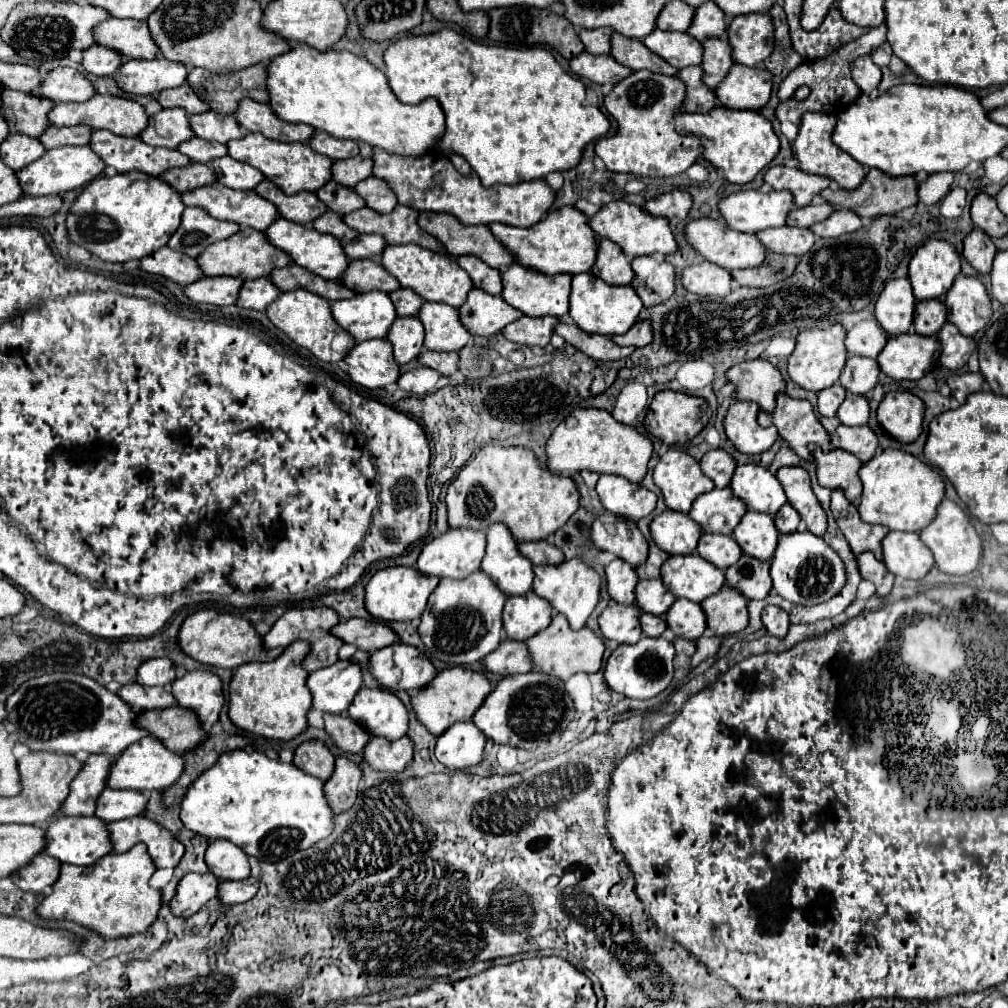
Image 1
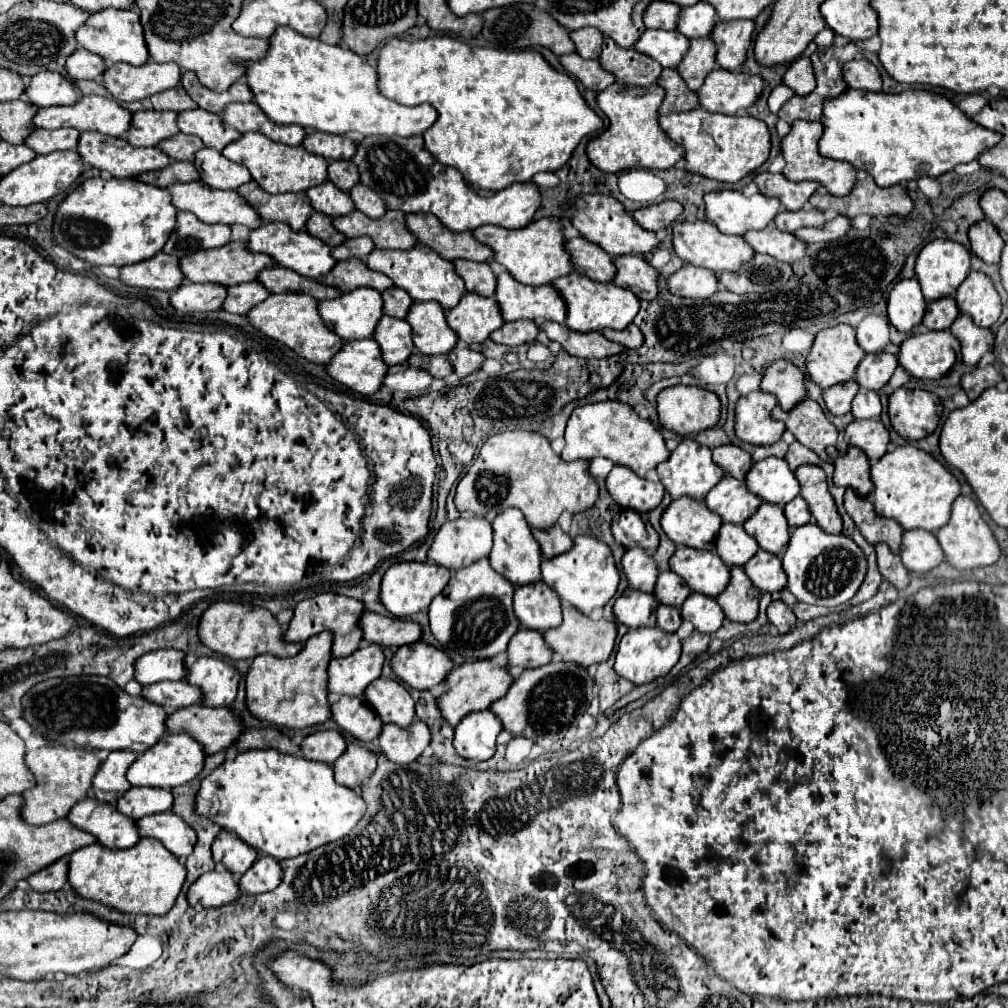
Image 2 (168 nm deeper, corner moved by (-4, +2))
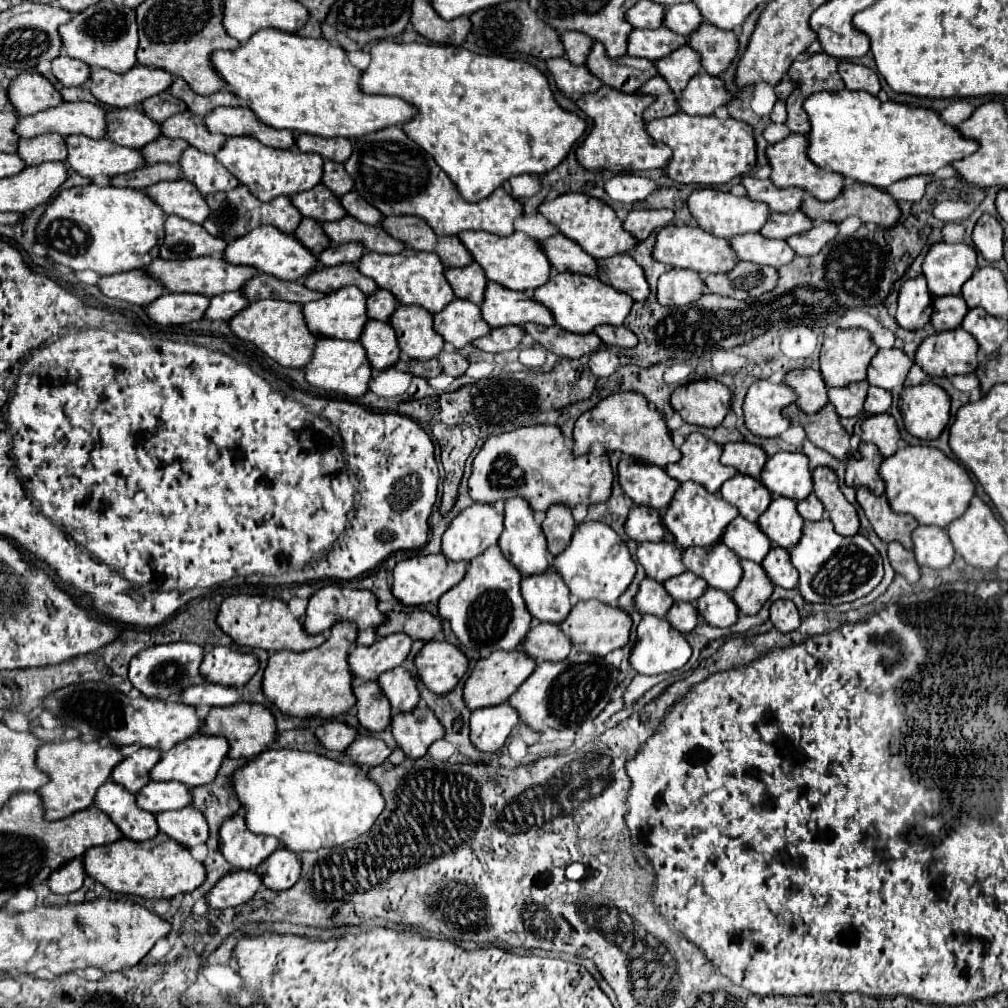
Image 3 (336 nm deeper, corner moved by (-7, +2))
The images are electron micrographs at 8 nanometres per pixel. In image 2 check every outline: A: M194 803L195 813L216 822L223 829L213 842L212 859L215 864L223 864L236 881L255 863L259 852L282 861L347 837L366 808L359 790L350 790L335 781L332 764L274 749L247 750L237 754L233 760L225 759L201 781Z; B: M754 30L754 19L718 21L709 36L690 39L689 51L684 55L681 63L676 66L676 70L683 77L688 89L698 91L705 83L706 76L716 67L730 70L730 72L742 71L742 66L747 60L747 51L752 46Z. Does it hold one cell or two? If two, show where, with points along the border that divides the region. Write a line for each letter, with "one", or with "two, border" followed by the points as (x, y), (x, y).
A: two, border (223, 830), (231, 831), (258, 852)
B: two, border (709, 36), (715, 44), (716, 66)

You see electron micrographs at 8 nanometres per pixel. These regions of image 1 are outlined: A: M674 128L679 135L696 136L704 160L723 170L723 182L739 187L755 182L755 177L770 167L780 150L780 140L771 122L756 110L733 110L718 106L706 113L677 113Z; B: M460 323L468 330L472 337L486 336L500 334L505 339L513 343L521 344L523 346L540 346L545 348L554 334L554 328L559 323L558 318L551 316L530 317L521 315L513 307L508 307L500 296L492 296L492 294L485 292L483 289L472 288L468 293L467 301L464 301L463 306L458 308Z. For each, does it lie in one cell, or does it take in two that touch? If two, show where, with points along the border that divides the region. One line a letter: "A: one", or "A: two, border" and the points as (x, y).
A: one
B: two, border (522, 317), (511, 321), (500, 333)

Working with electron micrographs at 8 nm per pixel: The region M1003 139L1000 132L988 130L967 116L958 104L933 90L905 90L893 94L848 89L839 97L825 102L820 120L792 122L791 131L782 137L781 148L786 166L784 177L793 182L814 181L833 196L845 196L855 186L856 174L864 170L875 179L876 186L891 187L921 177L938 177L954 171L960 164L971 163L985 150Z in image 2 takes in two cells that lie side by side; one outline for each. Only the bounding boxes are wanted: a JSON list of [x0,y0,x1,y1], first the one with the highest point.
[[818,89,1003,187],[781,120,858,196]]

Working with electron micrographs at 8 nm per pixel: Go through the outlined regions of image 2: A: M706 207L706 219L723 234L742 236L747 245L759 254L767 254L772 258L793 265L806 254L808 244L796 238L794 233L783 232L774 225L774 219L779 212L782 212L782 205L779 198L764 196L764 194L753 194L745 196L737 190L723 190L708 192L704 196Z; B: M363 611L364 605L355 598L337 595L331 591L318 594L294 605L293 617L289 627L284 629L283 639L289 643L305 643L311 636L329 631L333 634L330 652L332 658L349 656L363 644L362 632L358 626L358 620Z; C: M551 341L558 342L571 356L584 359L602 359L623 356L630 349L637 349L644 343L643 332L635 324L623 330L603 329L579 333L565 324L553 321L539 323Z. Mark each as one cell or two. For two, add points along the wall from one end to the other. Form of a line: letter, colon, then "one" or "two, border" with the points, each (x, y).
A: two, border (773, 223), (771, 222), (763, 229), (749, 230), (741, 235)
B: one
C: two, border (602, 331), (608, 339), (624, 345), (628, 349)

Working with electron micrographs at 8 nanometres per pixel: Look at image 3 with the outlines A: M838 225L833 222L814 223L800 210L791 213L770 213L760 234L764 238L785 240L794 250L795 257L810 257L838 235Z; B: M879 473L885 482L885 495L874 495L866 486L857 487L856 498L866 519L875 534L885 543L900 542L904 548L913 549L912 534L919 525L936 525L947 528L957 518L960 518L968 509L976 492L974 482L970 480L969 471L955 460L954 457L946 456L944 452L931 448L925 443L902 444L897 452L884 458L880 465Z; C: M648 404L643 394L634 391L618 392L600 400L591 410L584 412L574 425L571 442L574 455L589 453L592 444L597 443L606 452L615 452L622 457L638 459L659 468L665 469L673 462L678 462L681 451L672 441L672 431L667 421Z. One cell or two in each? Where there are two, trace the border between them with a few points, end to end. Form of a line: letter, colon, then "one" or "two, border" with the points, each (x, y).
A: two, border (815, 225), (805, 231), (790, 235), (785, 240)
B: two, border (884, 495), (887, 497), (889, 506), (895, 512), (909, 513), (919, 524)
C: one

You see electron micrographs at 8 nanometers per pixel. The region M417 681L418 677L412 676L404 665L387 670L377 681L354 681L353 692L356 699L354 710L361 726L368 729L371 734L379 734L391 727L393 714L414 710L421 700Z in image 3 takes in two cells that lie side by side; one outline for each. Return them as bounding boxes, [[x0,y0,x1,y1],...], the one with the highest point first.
[[378,665,421,714],[353,680,393,734]]

